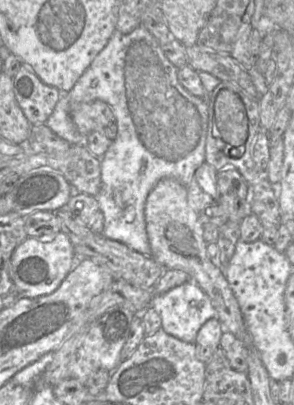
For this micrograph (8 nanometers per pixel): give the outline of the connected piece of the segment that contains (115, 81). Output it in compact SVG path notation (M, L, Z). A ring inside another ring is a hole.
M142 24L129 34L115 30L106 46L98 53L74 87L68 93L62 94L45 123L56 135L71 145L87 147L87 136L82 135L75 127L71 110L78 103L95 100L101 100L110 106L116 118L118 131L116 139L111 142L100 159L102 188L96 199L104 216L102 235L145 256L151 256L144 215L150 191L164 178L176 179L188 187L195 171L205 162L208 104L206 99L189 93L179 83L177 73L178 68L167 59L158 40ZM127 208L132 208L135 212L132 222L124 219L124 211Z

